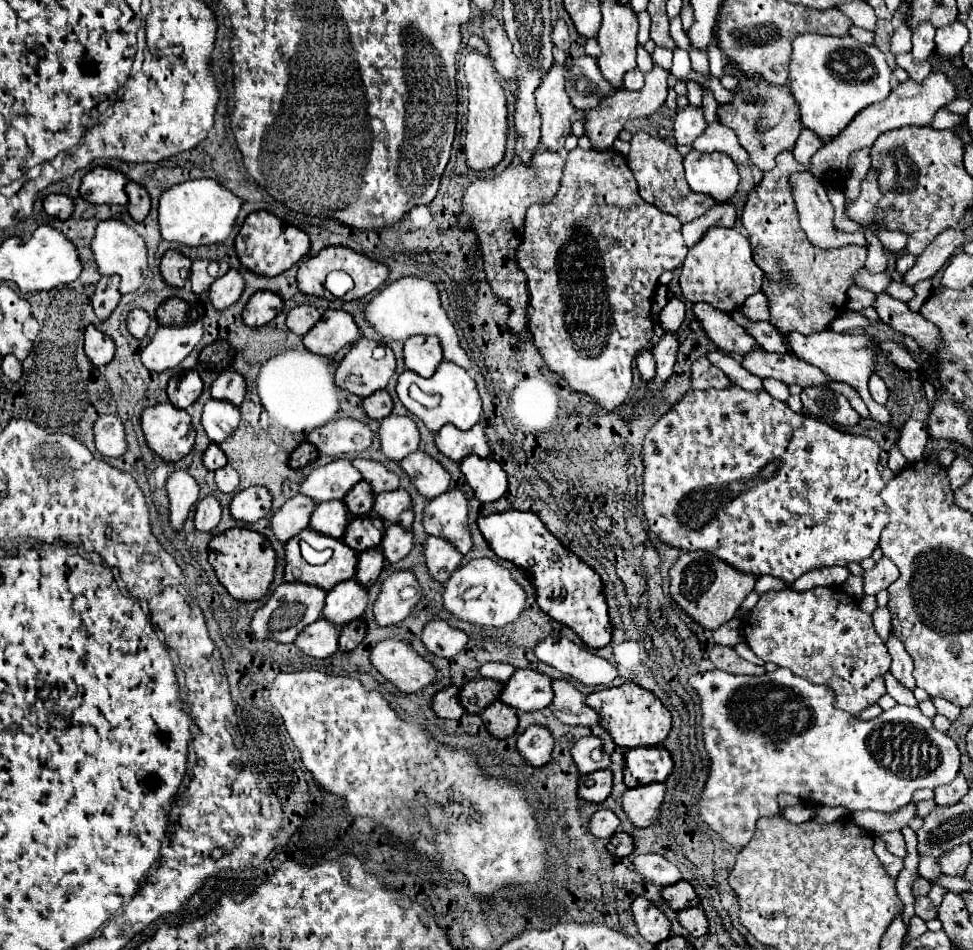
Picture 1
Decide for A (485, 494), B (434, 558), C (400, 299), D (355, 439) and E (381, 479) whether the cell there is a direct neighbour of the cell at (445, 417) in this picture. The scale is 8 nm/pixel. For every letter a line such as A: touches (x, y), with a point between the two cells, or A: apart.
A: apart
B: apart
C: touches (456, 364)
D: apart
E: apart

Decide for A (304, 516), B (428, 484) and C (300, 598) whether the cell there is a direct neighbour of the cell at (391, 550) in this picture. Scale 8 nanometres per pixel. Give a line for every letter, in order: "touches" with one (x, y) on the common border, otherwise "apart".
A: apart
B: apart
C: apart

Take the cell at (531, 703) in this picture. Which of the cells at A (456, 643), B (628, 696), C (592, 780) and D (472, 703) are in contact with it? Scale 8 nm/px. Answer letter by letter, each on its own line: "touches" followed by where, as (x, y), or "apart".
A: apart
B: apart
C: apart
D: touches (502, 690)

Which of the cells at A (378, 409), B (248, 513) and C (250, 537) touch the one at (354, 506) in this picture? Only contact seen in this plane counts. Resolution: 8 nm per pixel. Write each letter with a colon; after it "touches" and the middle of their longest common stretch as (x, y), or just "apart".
A: apart
B: apart
C: apart

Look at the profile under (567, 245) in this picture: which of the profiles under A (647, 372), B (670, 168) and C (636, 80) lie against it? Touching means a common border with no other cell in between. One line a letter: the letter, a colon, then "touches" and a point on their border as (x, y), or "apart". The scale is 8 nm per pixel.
A: touches (640, 352)
B: touches (645, 199)
C: apart

